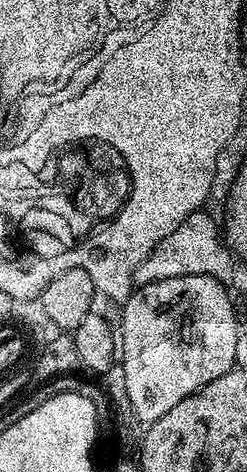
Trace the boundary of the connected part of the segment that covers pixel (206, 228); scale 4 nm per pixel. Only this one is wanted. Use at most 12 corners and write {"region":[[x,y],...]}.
{"region":[[204,215],[189,217],[134,270],[136,286],[178,276],[224,282],[228,258]]}

